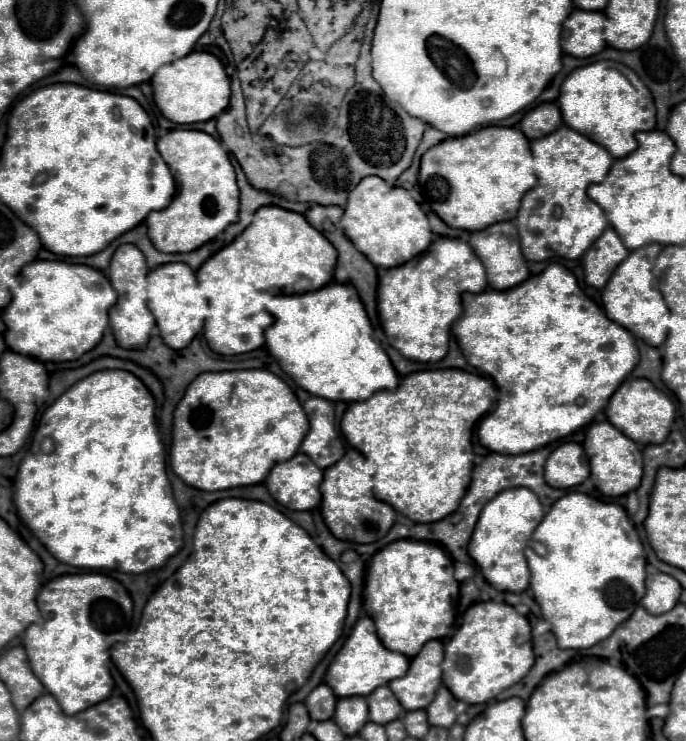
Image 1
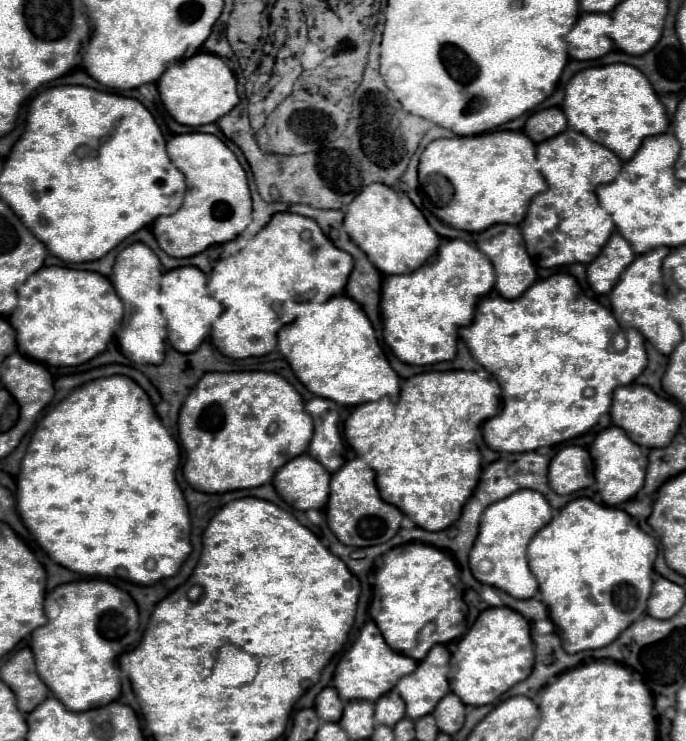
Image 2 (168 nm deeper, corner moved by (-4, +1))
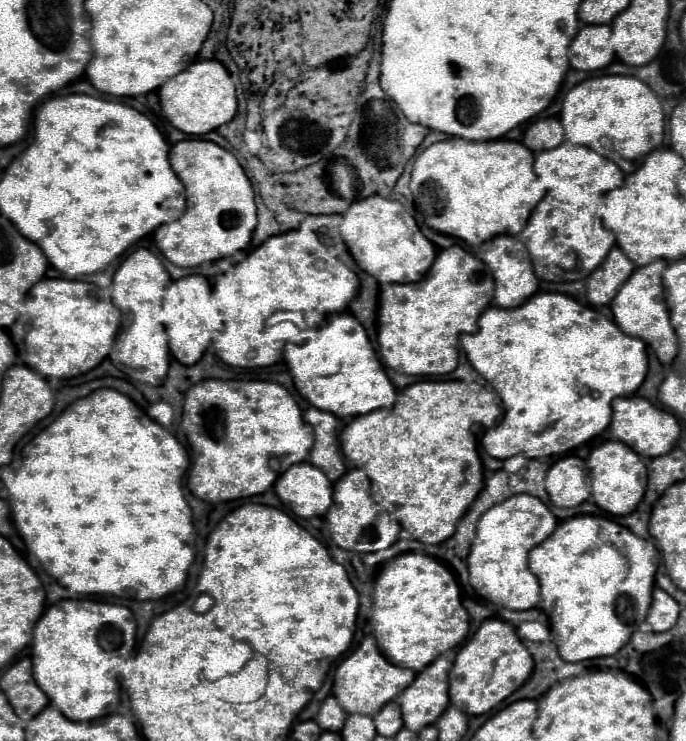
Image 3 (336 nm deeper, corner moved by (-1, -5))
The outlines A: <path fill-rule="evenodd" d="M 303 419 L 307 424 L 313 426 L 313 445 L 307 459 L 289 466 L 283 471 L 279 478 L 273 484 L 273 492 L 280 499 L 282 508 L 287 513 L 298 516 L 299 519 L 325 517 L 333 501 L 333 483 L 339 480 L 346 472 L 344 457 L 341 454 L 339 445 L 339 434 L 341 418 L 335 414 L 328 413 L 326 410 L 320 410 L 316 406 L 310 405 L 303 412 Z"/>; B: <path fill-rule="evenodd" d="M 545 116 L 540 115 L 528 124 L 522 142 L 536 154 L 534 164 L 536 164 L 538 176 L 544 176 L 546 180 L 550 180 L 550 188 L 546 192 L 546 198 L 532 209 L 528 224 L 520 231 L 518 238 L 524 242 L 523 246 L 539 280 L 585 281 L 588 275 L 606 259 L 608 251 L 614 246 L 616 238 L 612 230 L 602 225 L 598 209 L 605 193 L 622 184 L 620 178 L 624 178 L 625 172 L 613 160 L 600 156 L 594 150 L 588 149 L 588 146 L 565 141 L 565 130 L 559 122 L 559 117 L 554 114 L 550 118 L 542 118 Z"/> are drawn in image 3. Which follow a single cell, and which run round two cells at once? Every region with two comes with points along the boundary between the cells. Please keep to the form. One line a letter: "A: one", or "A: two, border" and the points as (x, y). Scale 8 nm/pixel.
A: two, border (306, 460), (318, 466), (332, 483)
B: two, border (564, 141), (551, 148), (542, 149), (534, 153)

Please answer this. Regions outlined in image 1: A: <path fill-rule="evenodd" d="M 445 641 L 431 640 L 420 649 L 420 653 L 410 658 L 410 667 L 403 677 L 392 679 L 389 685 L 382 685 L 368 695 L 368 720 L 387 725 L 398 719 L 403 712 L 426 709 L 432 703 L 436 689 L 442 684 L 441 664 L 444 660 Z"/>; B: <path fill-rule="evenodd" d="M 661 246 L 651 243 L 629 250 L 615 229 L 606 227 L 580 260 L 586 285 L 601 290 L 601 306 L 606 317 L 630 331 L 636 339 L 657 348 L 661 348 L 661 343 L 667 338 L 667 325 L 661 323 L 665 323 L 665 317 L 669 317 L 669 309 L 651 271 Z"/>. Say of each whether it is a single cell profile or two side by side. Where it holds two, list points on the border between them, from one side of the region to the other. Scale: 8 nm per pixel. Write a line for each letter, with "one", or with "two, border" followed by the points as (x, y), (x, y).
A: two, border (389, 685), (397, 698), (403, 711)
B: two, border (630, 250), (615, 267), (601, 290)

